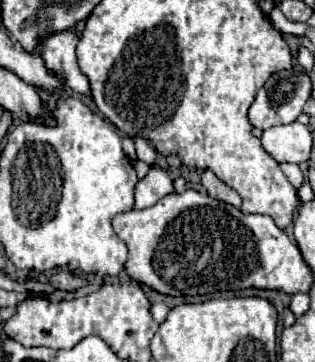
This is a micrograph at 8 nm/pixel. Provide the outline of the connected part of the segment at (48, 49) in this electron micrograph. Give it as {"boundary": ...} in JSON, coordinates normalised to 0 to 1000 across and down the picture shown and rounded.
{"boundary":[[[216,80],[178,97],[159,97],[133,113],[121,146],[140,157],[146,185],[190,202],[210,224],[210,235],[254,262],[279,262],[286,257],[286,235],[279,218],[260,207],[248,174],[241,174],[241,152],[235,135],[248,124],[248,97]]]}

